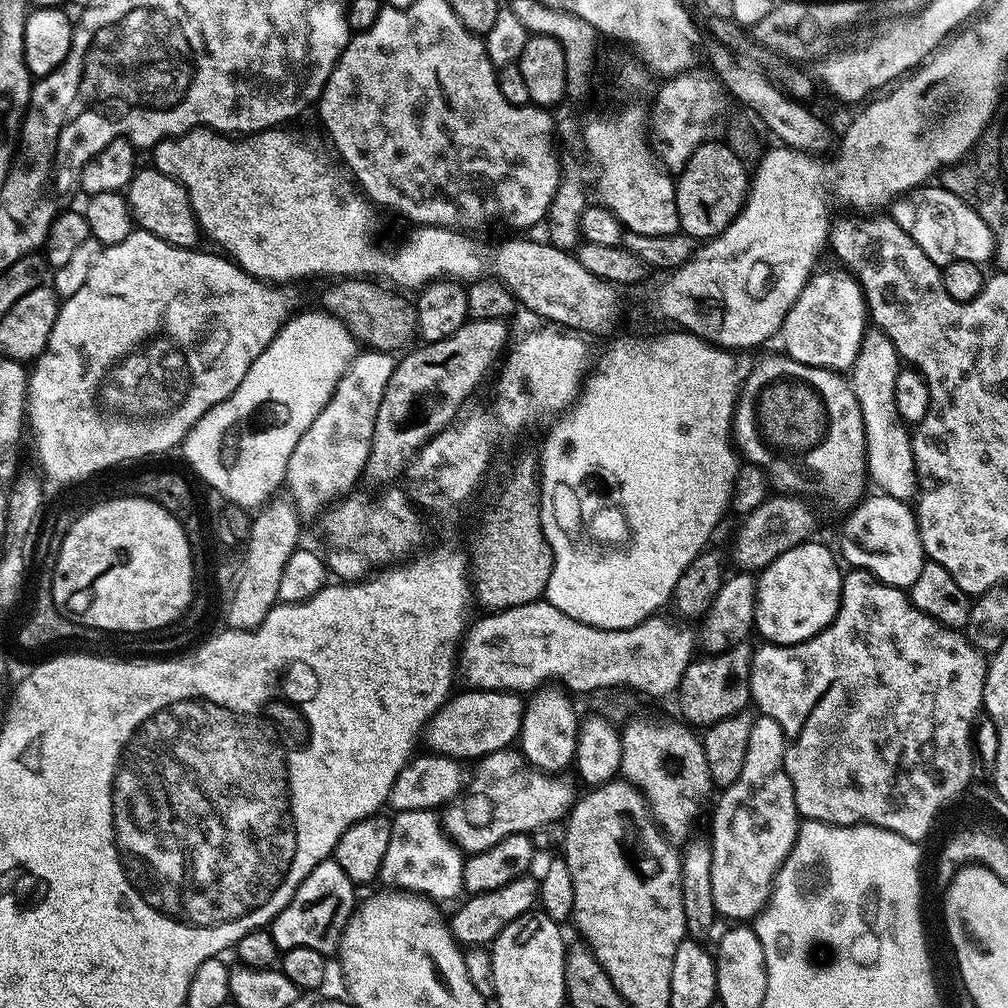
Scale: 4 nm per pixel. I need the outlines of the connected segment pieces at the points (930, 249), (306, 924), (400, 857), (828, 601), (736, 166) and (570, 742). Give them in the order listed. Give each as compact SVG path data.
M921 186L904 193L891 201L890 215L902 230L906 230L906 234L910 234L910 238L914 238L914 242L918 242L918 246L922 246L922 250L926 250L930 262L943 266L965 260L984 266L987 260L989 263L993 259L996 237L992 235L990 226L986 226L986 222L982 222L966 202L942 187Z
M335 858L318 862L306 878L294 890L290 902L277 914L270 925L270 931L277 949L306 946L309 950L318 950L328 958L337 951L340 933L344 931L344 923L352 917L358 903L357 885L346 878L346 870L338 866Z
M406 810L395 813L391 817L390 826L390 846L386 846L386 858L382 858L380 876L388 876L389 885L400 890L407 890L417 894L423 894L433 902L440 900L452 900L456 895L464 892L464 879L462 870L464 869L465 853L461 852L442 829L441 821L437 813L432 810Z
M805 542L786 550L756 580L754 628L774 644L801 644L832 623L840 605L842 568L838 556L824 544Z
M712 143L700 144L674 180L680 231L693 238L719 236L726 230L726 226L730 226L730 222L748 199L750 172L749 169L744 169L737 149Z
M541 686L527 697L518 748L531 767L542 772L560 774L565 771L567 764L569 767L575 761L576 735L580 729L581 717L576 716L576 708L571 699L573 697L560 686Z

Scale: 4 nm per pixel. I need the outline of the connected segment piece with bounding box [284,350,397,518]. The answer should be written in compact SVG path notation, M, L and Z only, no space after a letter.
M373 350L361 351L352 360L352 365L342 374L330 402L310 422L310 430L298 438L298 446L294 446L294 454L290 454L290 462L286 466L284 484L290 503L301 517L319 517L329 506L337 503L341 498L347 497L348 492L356 483L361 483L366 458L370 454L370 446L374 438L374 422L378 418L378 406L382 406L384 387L390 382L390 374L394 374L397 357L391 352L377 352Z

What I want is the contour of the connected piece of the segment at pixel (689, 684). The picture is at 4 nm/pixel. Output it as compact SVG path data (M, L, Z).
M741 642L724 652L705 655L705 660L693 659L688 665L686 674L682 674L678 697L680 696L679 715L689 725L707 726L714 722L722 722L731 716L741 715L747 709L744 707L749 707L752 695L748 683L754 651L753 645L750 645L751 643Z

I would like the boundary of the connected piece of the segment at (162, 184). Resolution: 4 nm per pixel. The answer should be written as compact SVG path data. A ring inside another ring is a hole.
M154 166L137 171L126 189L128 205L132 211L135 227L162 238L176 248L196 248L202 240L200 225L192 215L190 198L186 190L174 178L162 174Z

